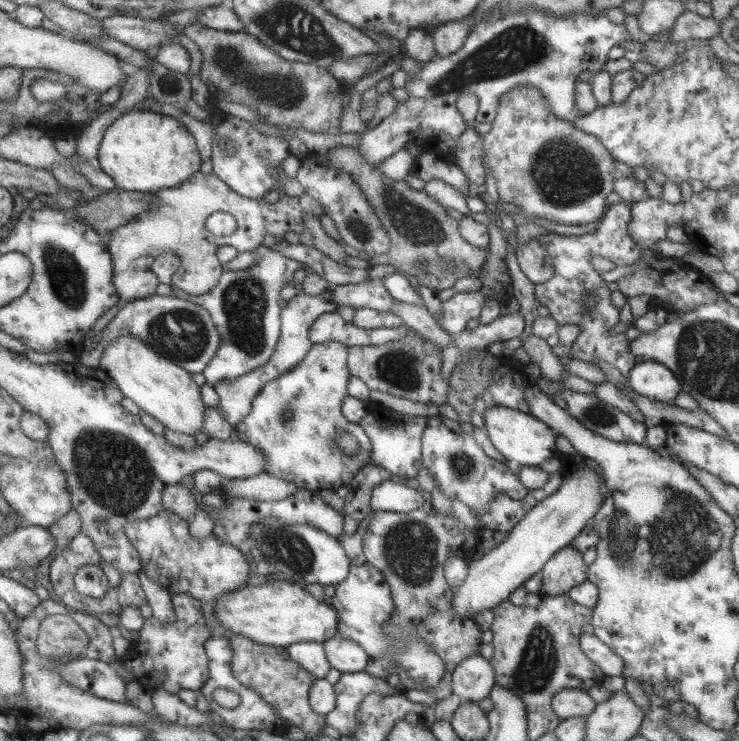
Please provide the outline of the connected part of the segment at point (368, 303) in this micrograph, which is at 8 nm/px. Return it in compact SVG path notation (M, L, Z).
M366 280L358 284L335 285L332 288L332 301L339 306L351 306L353 309L367 308L388 312L395 298L378 280Z

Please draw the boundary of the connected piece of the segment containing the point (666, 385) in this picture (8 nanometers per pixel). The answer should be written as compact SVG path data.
M645 359L628 374L630 387L640 395L657 402L673 403L682 386L678 377L661 362Z

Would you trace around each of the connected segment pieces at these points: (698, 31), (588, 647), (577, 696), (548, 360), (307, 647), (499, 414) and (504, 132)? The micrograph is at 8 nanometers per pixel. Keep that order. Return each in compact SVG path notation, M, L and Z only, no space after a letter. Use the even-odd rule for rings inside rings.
M690 8L678 15L672 28L670 42L683 42L688 38L710 40L716 35L721 35L722 28L720 25L720 19L702 17L693 8Z
M583 633L580 638L580 649L589 660L598 666L606 677L623 677L625 663L606 644L594 634Z
M582 689L560 690L552 697L552 709L561 719L588 716L596 708L596 704L588 691Z
M534 334L528 336L526 341L521 341L521 346L525 349L531 362L540 366L541 375L555 384L562 380L562 363L553 351L552 347L546 343L546 339L540 338Z
M301 641L292 644L286 650L300 667L310 672L316 679L326 679L331 665L328 663L322 643Z
M504 406L488 408L485 415L485 431L496 450L508 460L516 460L522 465L539 467L544 460L555 456L557 450L555 445L556 432L534 415Z
M522 84L502 94L492 130L483 136L483 140L501 203L518 205L526 218L533 220L538 216L558 224L581 225L596 223L607 213L607 199L614 192L616 180L613 157L596 136L577 130L572 122L554 116L544 94L534 86Z

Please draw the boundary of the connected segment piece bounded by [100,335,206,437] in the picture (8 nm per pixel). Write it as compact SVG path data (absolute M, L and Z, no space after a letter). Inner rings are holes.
M132 335L110 339L104 347L100 367L117 383L124 396L132 399L140 411L158 419L164 427L193 437L203 430L206 406L201 400L201 386L192 378L192 373L142 339Z

